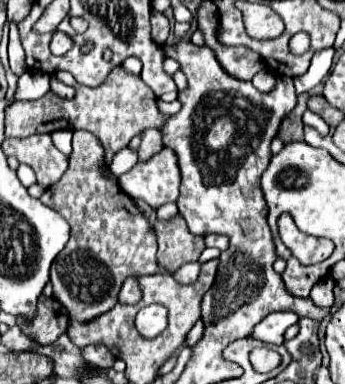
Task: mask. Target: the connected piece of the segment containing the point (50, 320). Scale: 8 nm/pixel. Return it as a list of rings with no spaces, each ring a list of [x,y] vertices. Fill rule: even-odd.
[[[42,295],[38,301],[38,315],[30,323],[18,325],[26,335],[30,335],[40,345],[52,345],[66,331],[68,321],[70,317],[58,301]]]

